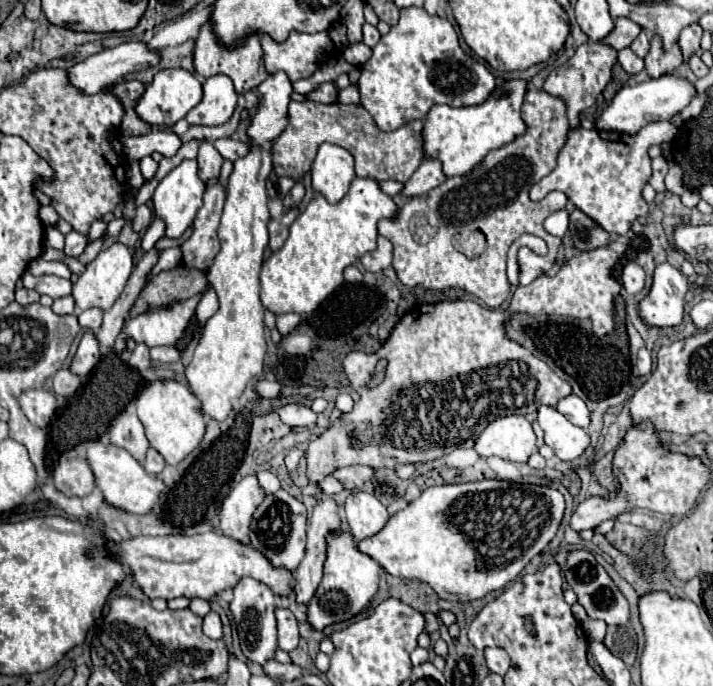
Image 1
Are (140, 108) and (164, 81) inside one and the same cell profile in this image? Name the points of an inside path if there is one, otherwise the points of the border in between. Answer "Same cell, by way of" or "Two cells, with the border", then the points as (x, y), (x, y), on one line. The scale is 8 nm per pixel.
Same cell, by way of (158, 86)

